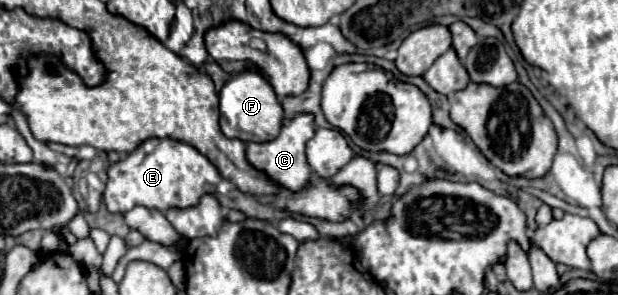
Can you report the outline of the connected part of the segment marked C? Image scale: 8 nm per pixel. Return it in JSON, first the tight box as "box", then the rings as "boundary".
{"box":[247,113,315,191],"boundary":[[[295,113],[291,119],[285,119],[281,133],[273,141],[247,143],[249,163],[257,169],[263,169],[273,181],[277,181],[279,185],[283,185],[291,191],[299,191],[299,189],[307,187],[307,183],[311,179],[311,167],[309,167],[307,157],[305,157],[305,145],[315,135],[313,121],[315,121],[313,113]]]}

